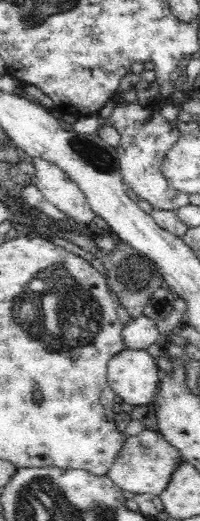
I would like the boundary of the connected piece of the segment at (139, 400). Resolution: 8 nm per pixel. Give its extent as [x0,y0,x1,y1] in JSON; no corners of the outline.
[108,350,160,405]

